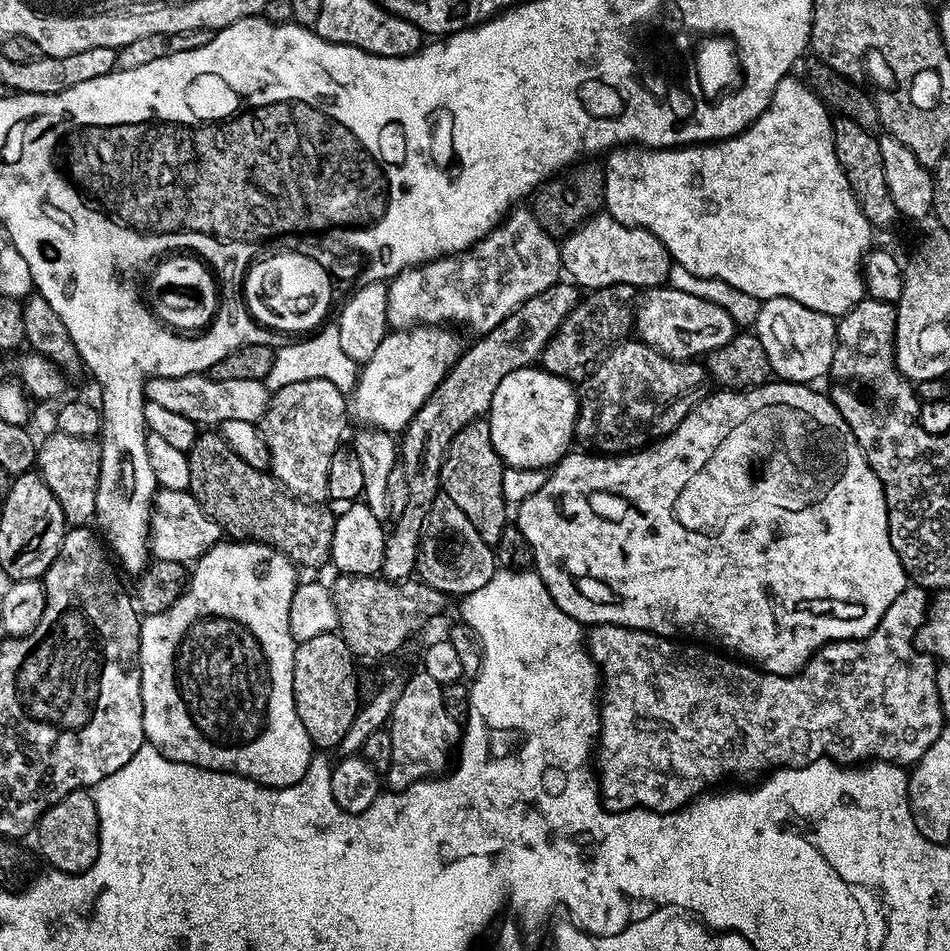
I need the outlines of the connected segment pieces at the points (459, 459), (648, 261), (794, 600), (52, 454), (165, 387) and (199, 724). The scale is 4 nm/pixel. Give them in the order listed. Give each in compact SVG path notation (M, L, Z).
M487 419L471 420L454 438L440 467L440 486L443 495L456 503L458 510L470 518L474 530L482 534L482 542L495 546L503 528L510 523L510 505L503 498L502 476L505 463L490 442Z
M607 214L589 216L578 228L563 237L560 262L571 283L584 290L608 288L612 284L632 284L637 290L663 285L673 266L666 246L645 228L629 228Z
M769 382L761 386L761 388L716 390L709 394L705 400L698 402L698 406L694 406L694 410L690 410L690 414L686 414L684 421L669 436L661 436L659 440L643 450L627 454L585 454L580 450L569 451L568 455L563 456L560 459L560 463L547 473L545 485L536 494L532 494L530 498L522 501L514 512L514 523L520 528L525 536L525 542L532 549L534 571L542 578L546 590L550 590L550 598L554 598L554 602L558 607L566 614L570 614L570 618L577 620L581 626L617 624L618 626L637 628L643 632L652 632L656 636L667 636L669 638L705 636L706 639L713 640L716 644L721 644L721 646L716 646L723 649L725 653L731 654L733 657L739 658L741 661L747 662L763 671L772 672L775 676L797 675L807 664L808 659L819 648L824 647L825 644L831 644L837 640L861 640L862 637L871 634L874 626L878 626L882 614L886 614L890 602L894 602L894 598L898 598L898 594L902 594L905 590L906 577L904 575L904 567L900 565L898 554L892 548L892 543L888 537L888 507L884 501L884 491L880 485L879 478L876 477L874 470L866 462L866 458L862 454L862 450L858 446L850 426L846 426L842 414L838 414L838 410L832 405L831 399L825 393L823 396L822 393L815 392L812 388L815 387L808 384Z
M57 430L39 441L36 450L36 468L40 477L50 486L50 494L58 498L68 526L84 526L95 517L98 478L100 477L100 445L95 439L71 437Z
M207 374L195 376L153 376L144 385L147 402L158 402L165 410L175 410L182 418L190 418L198 426L219 426L226 422L250 422L263 420L270 389L263 380L250 382L218 382Z
M221 542L205 552L191 565L190 575L180 599L166 610L153 616L146 616L140 622L140 685L142 686L142 710L144 711L144 735L163 756L183 764L193 764L199 768L209 768L212 772L232 772L255 780L266 788L285 788L297 784L306 774L308 763L314 755L314 745L306 734L306 726L298 718L294 706L294 654L297 641L290 634L290 598L298 583L297 565L265 544L251 542Z

